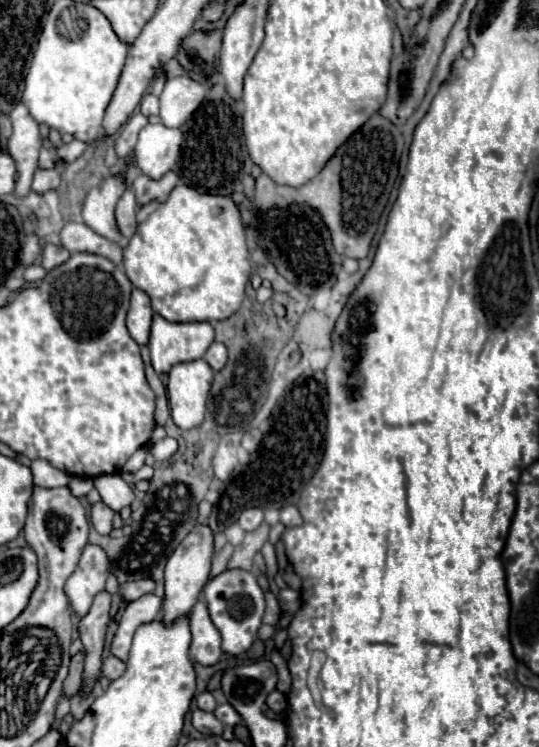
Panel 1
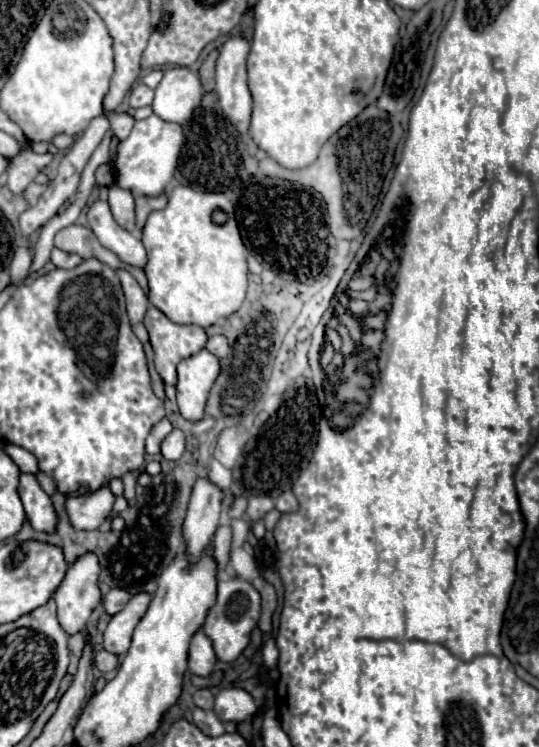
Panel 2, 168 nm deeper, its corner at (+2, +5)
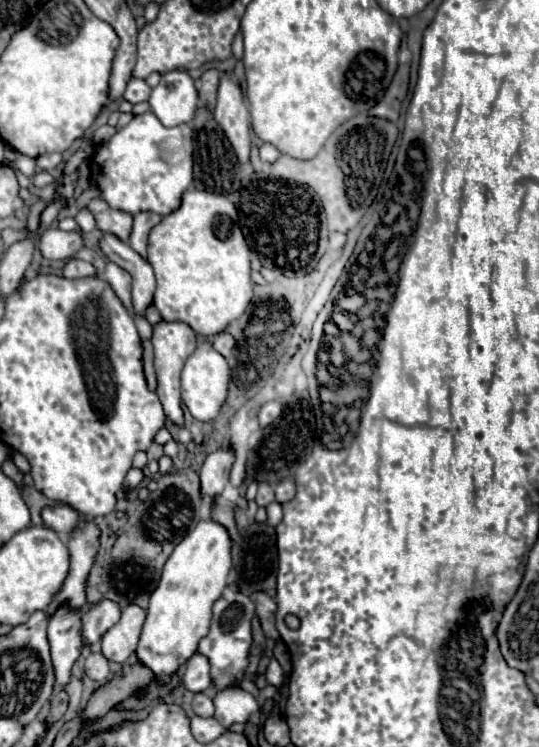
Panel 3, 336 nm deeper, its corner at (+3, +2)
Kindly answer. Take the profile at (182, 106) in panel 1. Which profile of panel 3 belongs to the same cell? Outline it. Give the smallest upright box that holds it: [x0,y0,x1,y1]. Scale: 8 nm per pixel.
[149,71,197,127]

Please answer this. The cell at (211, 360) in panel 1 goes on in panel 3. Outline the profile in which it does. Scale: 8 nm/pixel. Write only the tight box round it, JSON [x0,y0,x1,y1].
[211,331,235,357]

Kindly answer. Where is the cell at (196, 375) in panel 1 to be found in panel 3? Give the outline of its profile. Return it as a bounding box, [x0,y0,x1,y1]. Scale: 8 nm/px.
[181,341,231,421]

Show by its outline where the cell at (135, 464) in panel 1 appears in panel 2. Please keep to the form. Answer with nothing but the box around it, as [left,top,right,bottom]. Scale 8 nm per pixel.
[66,484,114,530]

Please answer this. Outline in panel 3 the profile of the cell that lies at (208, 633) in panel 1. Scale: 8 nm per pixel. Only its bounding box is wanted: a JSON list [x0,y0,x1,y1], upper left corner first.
[181,653,211,693]

